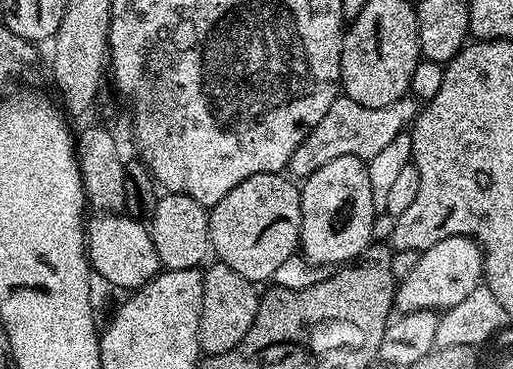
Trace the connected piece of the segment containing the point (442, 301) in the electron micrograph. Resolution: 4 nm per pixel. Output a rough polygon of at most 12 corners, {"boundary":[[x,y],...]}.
{"boundary":[[448,237],[400,278],[398,314],[444,311],[482,288],[485,259]]}

